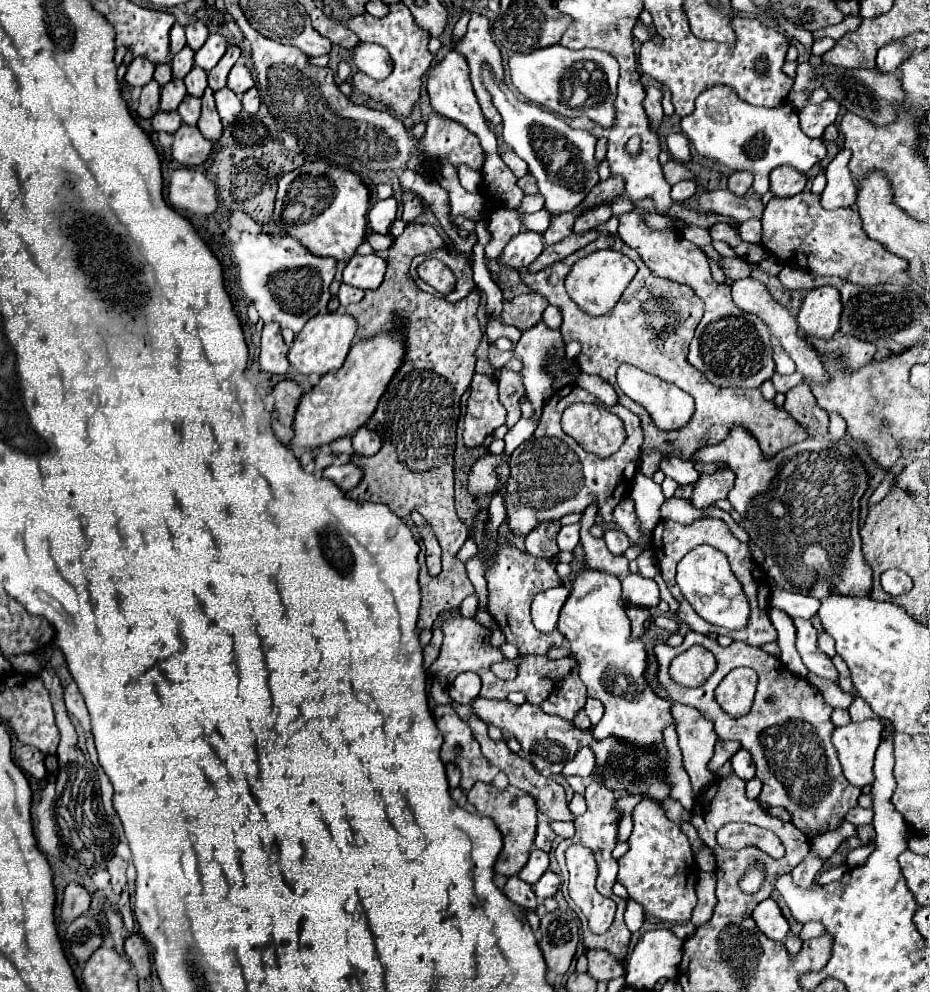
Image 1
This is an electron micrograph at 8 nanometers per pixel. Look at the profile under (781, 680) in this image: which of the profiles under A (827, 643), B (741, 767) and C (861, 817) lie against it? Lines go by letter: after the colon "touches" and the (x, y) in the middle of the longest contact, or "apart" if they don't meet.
A: apart
B: touches (752, 759)
C: touches (848, 810)

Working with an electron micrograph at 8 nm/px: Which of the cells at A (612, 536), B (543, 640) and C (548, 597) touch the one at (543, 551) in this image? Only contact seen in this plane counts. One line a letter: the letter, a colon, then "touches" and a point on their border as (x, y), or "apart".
A: apart
B: touches (536, 557)
C: apart

